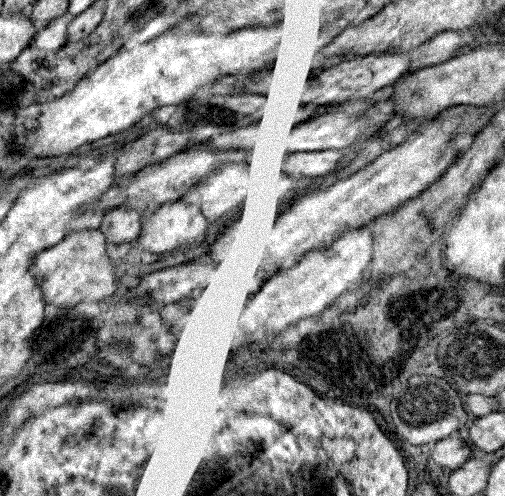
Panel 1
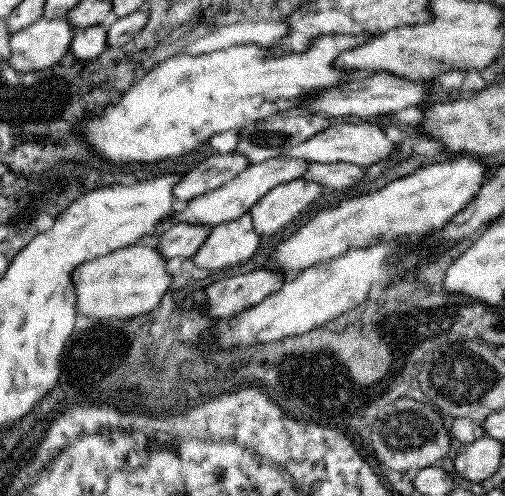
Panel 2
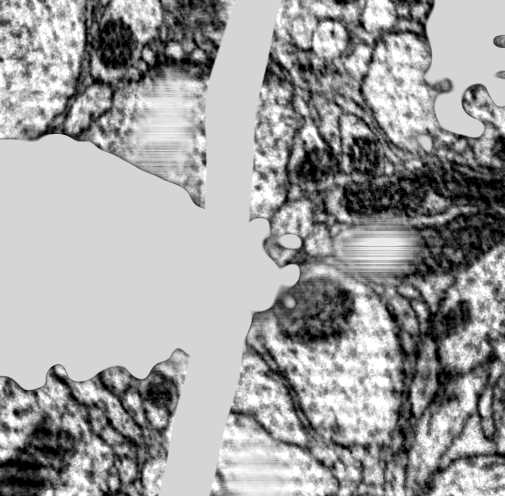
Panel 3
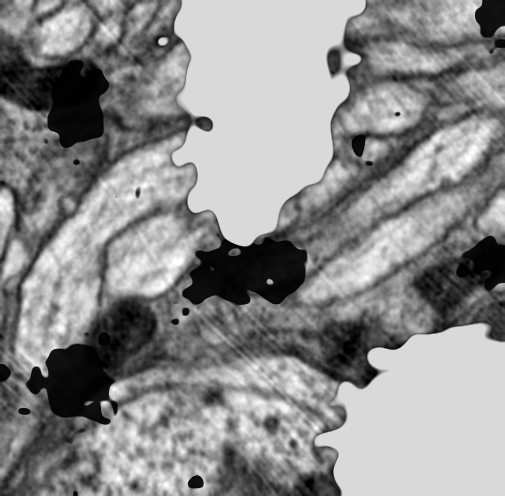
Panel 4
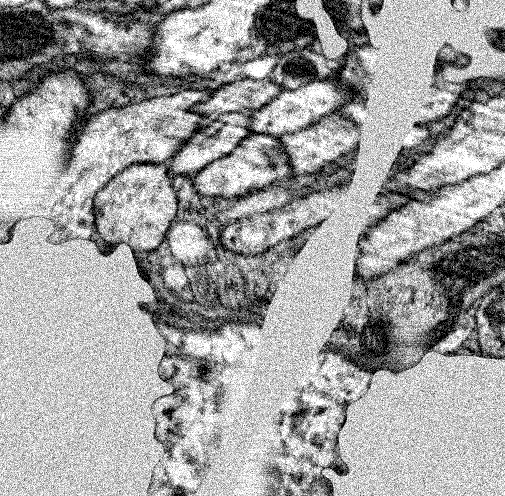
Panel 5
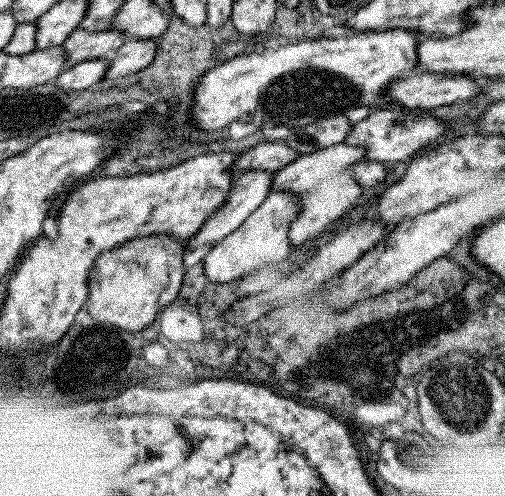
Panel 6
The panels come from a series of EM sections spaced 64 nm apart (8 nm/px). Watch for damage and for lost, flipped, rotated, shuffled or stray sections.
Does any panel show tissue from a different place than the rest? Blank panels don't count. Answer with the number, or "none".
3

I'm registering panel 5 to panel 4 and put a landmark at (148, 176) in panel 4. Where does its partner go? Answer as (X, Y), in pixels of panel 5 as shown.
(119, 139)

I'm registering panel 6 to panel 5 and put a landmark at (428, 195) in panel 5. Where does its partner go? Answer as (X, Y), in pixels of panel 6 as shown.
(373, 242)

